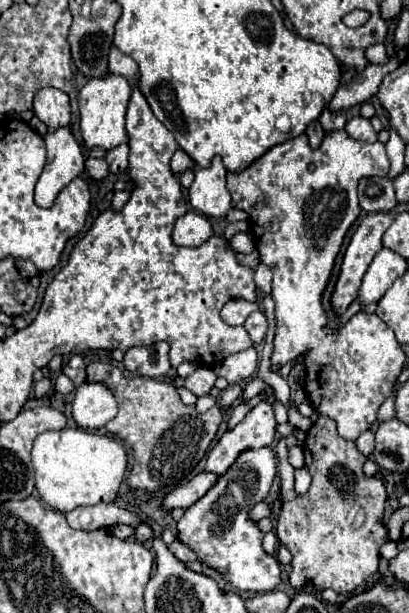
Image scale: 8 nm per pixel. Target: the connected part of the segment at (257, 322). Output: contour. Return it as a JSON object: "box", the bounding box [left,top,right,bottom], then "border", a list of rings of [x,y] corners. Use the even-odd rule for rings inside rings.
{"box":[243,311,267,343],"border":[[[255,311],[255,313],[251,313],[247,317],[243,327],[247,329],[253,343],[261,343],[265,339],[265,333],[267,333],[267,319],[265,319],[265,315],[261,311]]]}

